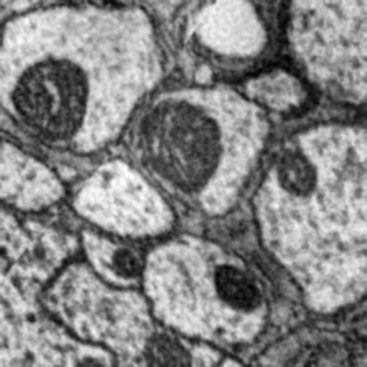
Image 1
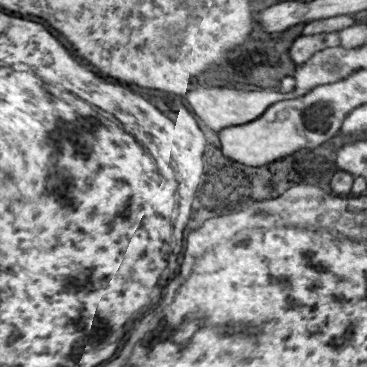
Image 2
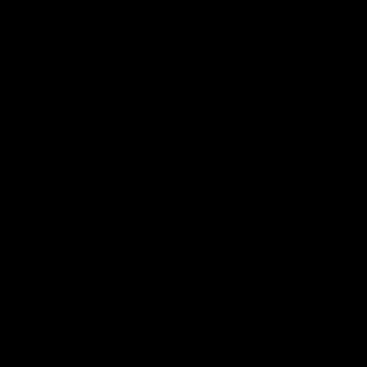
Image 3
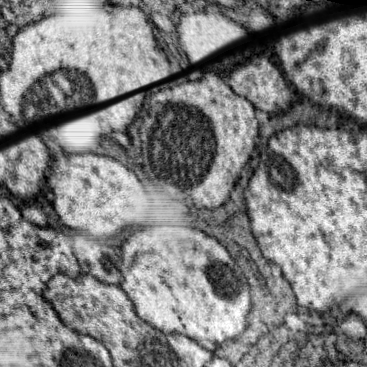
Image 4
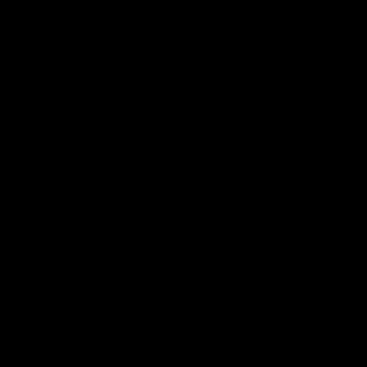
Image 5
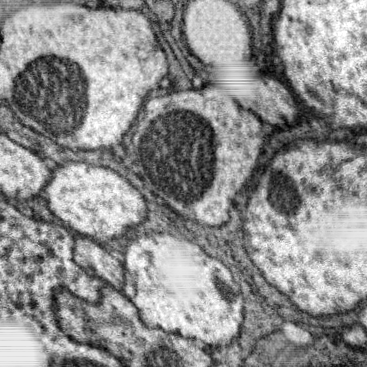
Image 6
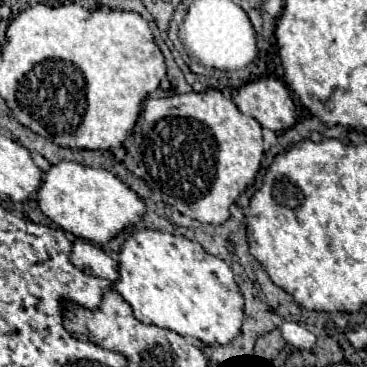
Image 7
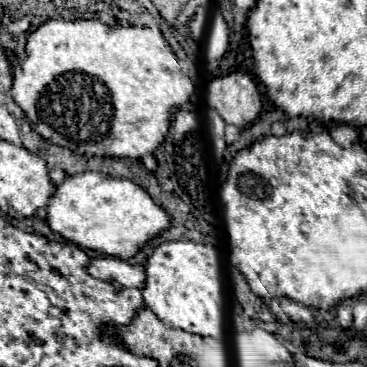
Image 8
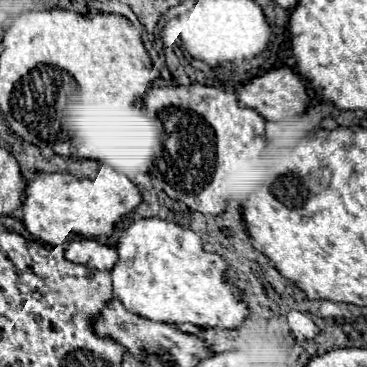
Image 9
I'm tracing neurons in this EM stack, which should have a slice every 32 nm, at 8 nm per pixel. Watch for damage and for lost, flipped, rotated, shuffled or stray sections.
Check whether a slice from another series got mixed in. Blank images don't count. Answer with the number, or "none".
2

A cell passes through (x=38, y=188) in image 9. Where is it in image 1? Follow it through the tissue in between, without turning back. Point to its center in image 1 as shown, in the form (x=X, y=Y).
(x=113, y=196)

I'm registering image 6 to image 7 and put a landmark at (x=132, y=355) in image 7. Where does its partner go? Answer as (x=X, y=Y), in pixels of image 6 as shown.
(x=138, y=359)

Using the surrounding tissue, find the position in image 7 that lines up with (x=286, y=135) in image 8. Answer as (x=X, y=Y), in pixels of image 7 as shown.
(x=326, y=143)

